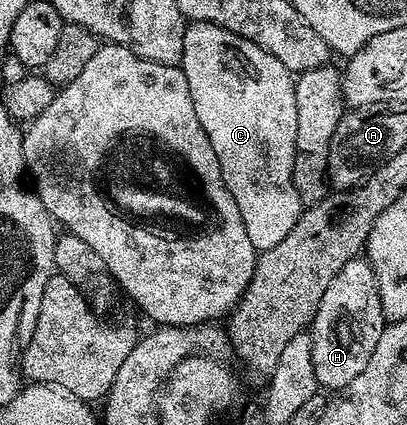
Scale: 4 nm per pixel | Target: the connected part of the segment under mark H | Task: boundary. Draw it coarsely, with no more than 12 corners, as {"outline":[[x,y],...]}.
{"outline":[[345,261],[309,328],[313,373],[338,393],[384,326],[370,262]]}

